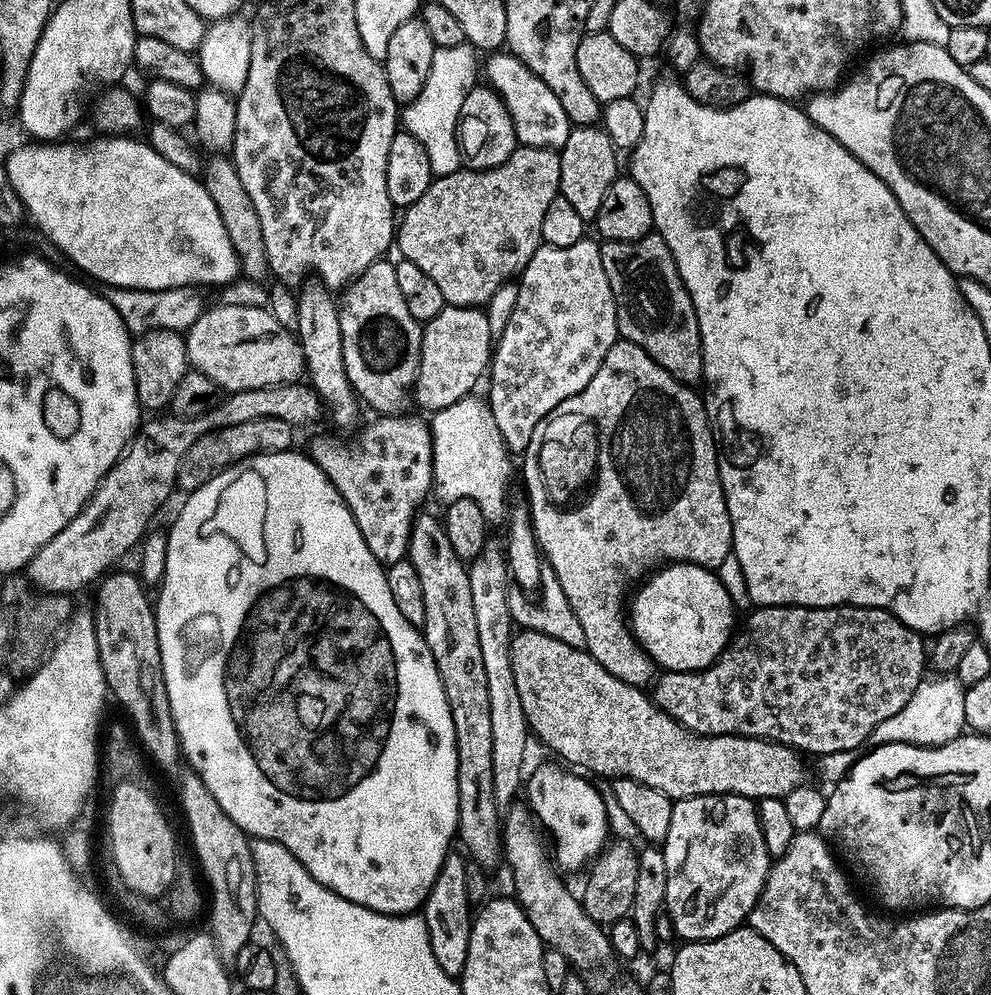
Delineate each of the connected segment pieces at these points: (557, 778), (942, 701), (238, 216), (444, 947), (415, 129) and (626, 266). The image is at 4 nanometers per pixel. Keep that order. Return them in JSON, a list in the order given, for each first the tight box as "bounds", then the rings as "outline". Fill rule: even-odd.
[{"bounds":[526,763,610,858],"outline":[[[559,763],[556,764],[544,764],[541,768],[533,770],[532,777],[527,777],[526,807],[538,821],[539,827],[552,835],[552,840],[556,843],[557,857],[564,856],[567,852],[577,852],[580,856],[589,855],[588,857],[595,858],[600,855],[610,836],[607,814],[604,810],[604,796],[590,781],[583,780],[588,778],[575,771],[565,770]]]},{"bounds":[867,673,966,747],"outline":[[[937,673],[934,678],[921,681],[915,688],[911,700],[891,718],[878,726],[868,735],[867,745],[876,747],[886,744],[910,744],[932,747],[953,743],[961,730],[965,729],[966,686],[954,674]]]},{"bounds":[202,154,269,280],"outline":[[[216,154],[203,165],[202,179],[210,198],[218,206],[218,214],[222,214],[222,224],[230,234],[230,242],[240,259],[240,271],[252,280],[260,280],[269,275],[266,246],[262,242],[262,222],[258,222],[258,210],[254,210],[254,202],[250,202],[250,194],[246,194],[246,186],[242,186],[242,178],[238,178],[238,170],[231,159],[224,154]]]},{"bounds":[422,851,473,978],"outline":[[[449,851],[445,857],[442,868],[438,870],[438,876],[434,878],[432,889],[422,905],[422,915],[426,922],[426,934],[430,934],[430,950],[434,954],[434,962],[438,962],[444,973],[453,978],[459,977],[466,966],[466,950],[470,950],[473,918],[466,894],[466,860],[459,851],[457,852]]]},{"bounds":[402,42,478,177],"outline":[[[465,42],[458,46],[446,46],[437,48],[434,58],[430,62],[430,74],[426,74],[426,86],[415,96],[413,100],[407,101],[405,110],[402,112],[403,131],[409,132],[426,150],[426,158],[430,158],[433,177],[449,176],[455,172],[461,171],[462,153],[460,151],[460,142],[458,139],[458,129],[460,127],[460,115],[462,114],[462,102],[466,102],[466,94],[477,83],[476,72],[478,76],[478,64],[476,68],[477,49],[471,44]]]},{"bounds":[600,234,704,386],"outline":[[[649,234],[630,242],[604,240],[600,253],[616,303],[617,333],[642,346],[676,380],[689,386],[699,385],[704,378],[700,327],[694,302],[682,282],[682,274],[678,274],[670,246],[659,234]]]}]

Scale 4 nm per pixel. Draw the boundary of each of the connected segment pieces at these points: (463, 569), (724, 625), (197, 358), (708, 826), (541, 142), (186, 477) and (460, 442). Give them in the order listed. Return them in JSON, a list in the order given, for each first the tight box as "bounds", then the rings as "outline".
[{"bounds":[408,510,502,870],"outline":[[[427,510],[421,511],[412,522],[408,555],[422,584],[422,597],[425,603],[425,622],[422,627],[424,641],[436,663],[442,686],[446,690],[446,702],[454,718],[454,738],[458,756],[458,833],[459,843],[464,843],[463,851],[477,868],[491,870],[502,864],[502,810],[497,807],[493,785],[493,735],[490,731],[490,703],[486,686],[485,663],[482,662],[481,647],[478,644],[477,619],[471,602],[470,578],[465,561],[460,560],[450,547],[446,530],[439,519],[436,520]]]},{"bounds":[630,562,738,672],"outline":[[[669,562],[655,569],[636,590],[636,597],[630,600],[632,635],[644,647],[653,664],[661,669],[701,672],[728,647],[728,641],[734,635],[732,623],[738,608],[730,594],[726,594],[724,581],[713,569]]]},{"bounds":[186,304,305,393],"outline":[[[220,304],[217,308],[204,310],[201,316],[186,331],[188,362],[195,371],[206,374],[225,393],[242,390],[273,388],[279,384],[297,383],[305,375],[304,352],[299,339],[290,329],[284,329],[276,321],[269,309],[247,308],[244,304]]]},{"bounds":[663,796,774,942],"outline":[[[691,796],[673,803],[670,830],[663,845],[666,858],[666,898],[664,908],[672,919],[672,931],[684,942],[716,940],[741,927],[754,910],[768,869],[774,860],[769,855],[759,822],[757,805],[746,796]]]},{"bounds":[482,50,574,150],"outline":[[[496,50],[491,53],[492,56],[488,60],[488,65],[483,65],[482,72],[488,75],[487,83],[500,96],[500,101],[508,108],[508,112],[512,116],[512,125],[516,131],[516,139],[525,148],[550,148],[559,150],[564,147],[566,138],[572,132],[574,127],[569,120],[566,110],[562,110],[562,102],[558,102],[558,98],[554,98],[554,90],[550,90],[550,86],[546,86],[546,82],[534,74],[534,70],[530,70],[517,56],[513,56],[507,50]]]},{"bounds":[176,418,293,494],"outline":[[[262,418],[254,422],[242,422],[242,426],[219,428],[217,432],[207,432],[181,458],[176,475],[176,488],[187,494],[198,490],[210,478],[231,468],[247,456],[257,456],[260,452],[287,452],[293,447],[293,425],[282,422],[278,418]]]},{"bounds":[430,394,512,525],"outline":[[[476,394],[463,396],[454,406],[446,406],[442,410],[431,413],[430,427],[432,429],[432,483],[434,496],[441,500],[441,505],[447,506],[458,499],[472,499],[482,510],[489,525],[503,521],[510,507],[508,500],[508,483],[512,480],[512,460],[508,448],[504,444],[502,434],[494,422],[492,407],[487,399],[476,397]]]}]

